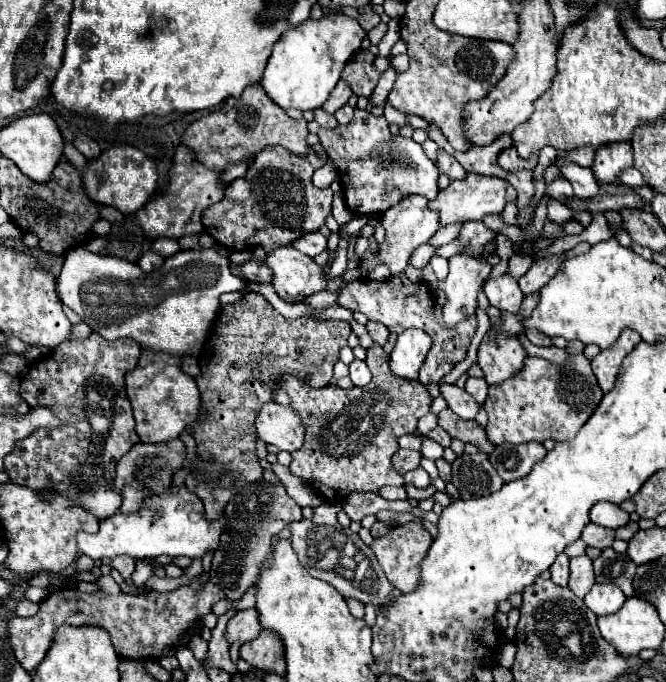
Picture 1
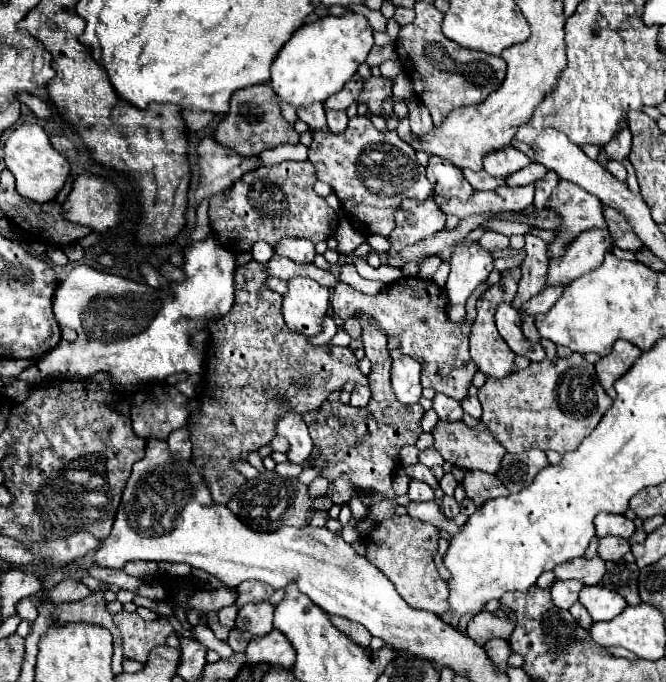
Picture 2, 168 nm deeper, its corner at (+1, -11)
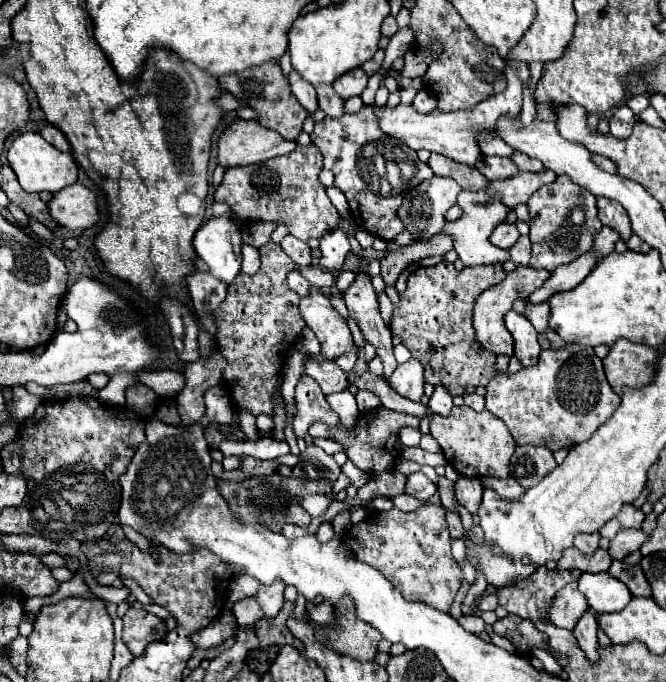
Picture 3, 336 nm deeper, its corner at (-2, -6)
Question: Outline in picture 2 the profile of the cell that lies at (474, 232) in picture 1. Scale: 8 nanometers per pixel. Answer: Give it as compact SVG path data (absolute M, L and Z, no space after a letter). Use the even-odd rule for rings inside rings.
M487 231L479 243L489 249L489 251L499 251L499 249L507 249L509 247L509 237L501 235L501 233L495 233L495 231Z

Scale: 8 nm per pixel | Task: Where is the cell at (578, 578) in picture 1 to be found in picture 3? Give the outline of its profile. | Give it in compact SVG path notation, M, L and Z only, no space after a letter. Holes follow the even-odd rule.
M588 610L574 626L574 636L578 638L578 644L584 648L586 656L592 660L598 660L598 622L596 622L596 614L592 610Z

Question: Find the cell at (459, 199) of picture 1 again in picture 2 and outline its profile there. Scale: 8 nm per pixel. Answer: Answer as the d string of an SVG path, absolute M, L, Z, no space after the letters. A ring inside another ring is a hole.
M503 185L497 187L495 191L477 191L467 201L449 199L449 203L441 207L441 211L447 215L457 215L459 219L481 213L523 211L533 203L533 195L535 195L535 185L523 185L523 187Z

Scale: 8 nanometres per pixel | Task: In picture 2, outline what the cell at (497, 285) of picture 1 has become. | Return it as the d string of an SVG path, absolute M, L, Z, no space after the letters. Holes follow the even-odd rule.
M501 303L497 307L495 321L497 321L499 335L505 339L505 343L511 347L511 351L515 355L527 357L529 361L543 361L545 359L543 347L539 343L531 343L529 339L525 339L525 335L521 331L521 317L509 303Z

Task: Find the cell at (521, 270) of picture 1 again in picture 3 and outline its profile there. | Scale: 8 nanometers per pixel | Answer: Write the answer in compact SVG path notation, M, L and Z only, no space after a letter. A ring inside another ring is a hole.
M516 266L516 270L512 270L500 284L490 286L488 290L484 290L476 304L474 304L474 330L476 330L476 340L480 342L480 346L492 354L504 354L504 356L512 356L514 350L514 342L510 332L504 326L504 314L512 308L512 302L516 298L528 298L536 288L542 286L542 282L550 276L548 270L536 270L530 266Z

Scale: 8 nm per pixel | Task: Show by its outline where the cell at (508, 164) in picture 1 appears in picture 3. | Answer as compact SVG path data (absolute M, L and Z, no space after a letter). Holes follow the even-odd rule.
M482 134L482 138L478 138L478 146L482 150L484 156L500 156L500 158L512 158L514 148L508 146L500 136L496 134Z

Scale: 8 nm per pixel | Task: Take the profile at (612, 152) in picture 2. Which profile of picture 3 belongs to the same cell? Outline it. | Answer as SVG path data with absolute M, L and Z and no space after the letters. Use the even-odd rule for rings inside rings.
M626 104L618 106L610 116L610 134L618 140L626 140L632 134L634 124L636 124L636 114Z

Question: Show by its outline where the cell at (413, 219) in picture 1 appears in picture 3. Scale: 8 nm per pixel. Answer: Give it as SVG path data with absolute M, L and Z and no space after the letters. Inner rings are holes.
M432 176L406 194L402 206L398 208L398 218L414 240L430 238L444 230L444 214L456 202L460 190L462 188L452 178Z

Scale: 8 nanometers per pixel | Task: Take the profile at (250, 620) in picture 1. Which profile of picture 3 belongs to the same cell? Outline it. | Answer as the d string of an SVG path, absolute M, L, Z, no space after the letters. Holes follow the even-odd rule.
M260 586L256 600L264 612L264 618L274 618L284 604L284 586Z

